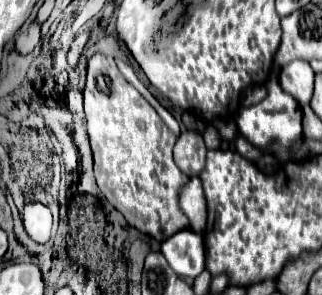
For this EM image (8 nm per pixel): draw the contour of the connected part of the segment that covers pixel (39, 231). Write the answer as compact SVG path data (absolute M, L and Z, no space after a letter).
M39 202L27 204L23 210L23 224L33 242L37 242L37 244L49 242L51 228L53 228L53 216L47 206L43 206Z

